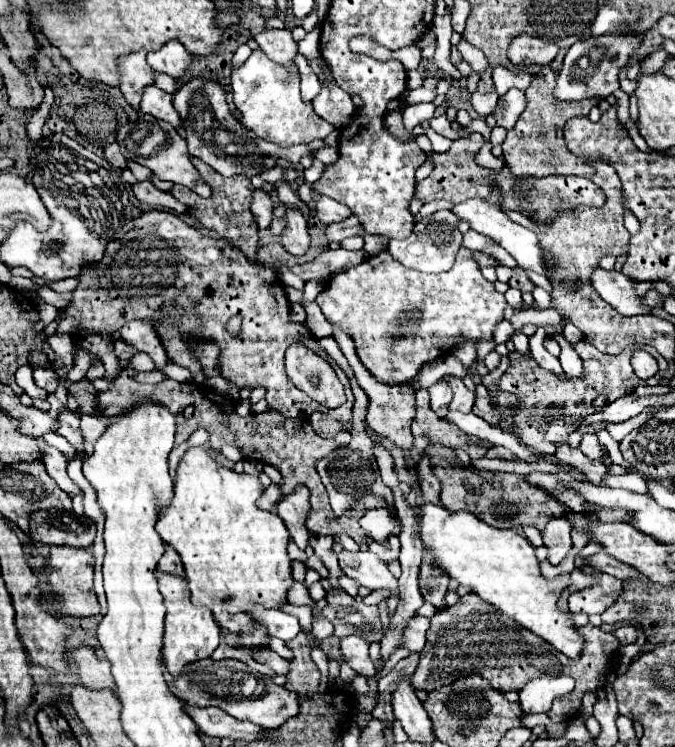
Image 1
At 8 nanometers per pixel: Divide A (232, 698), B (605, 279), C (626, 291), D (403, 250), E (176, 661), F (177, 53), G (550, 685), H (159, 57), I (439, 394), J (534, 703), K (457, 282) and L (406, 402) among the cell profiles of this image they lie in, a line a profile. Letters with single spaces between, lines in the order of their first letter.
A
B C
D
E
F H
G J
I
K
L

